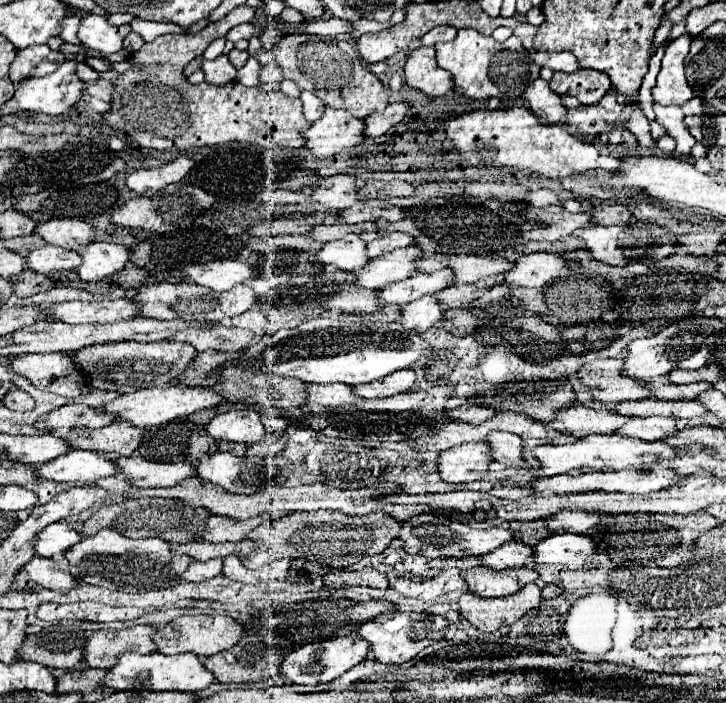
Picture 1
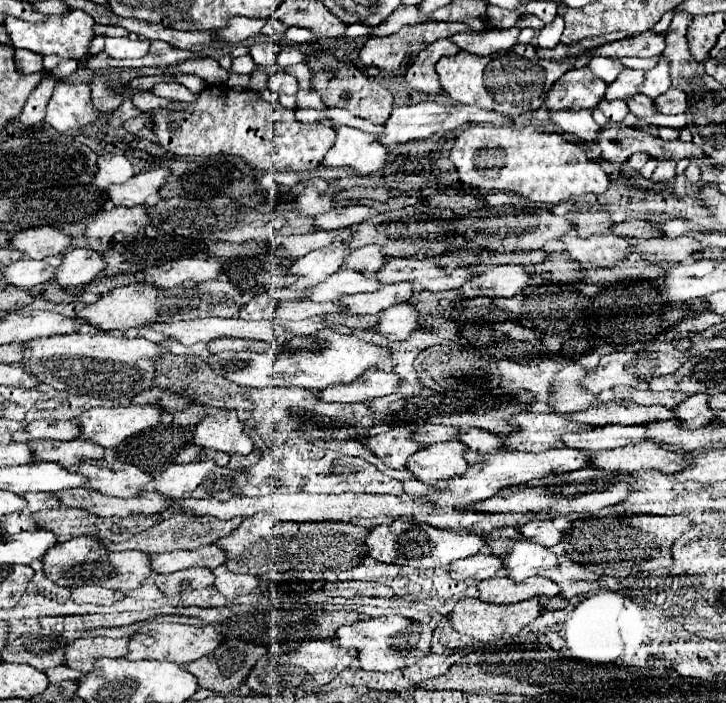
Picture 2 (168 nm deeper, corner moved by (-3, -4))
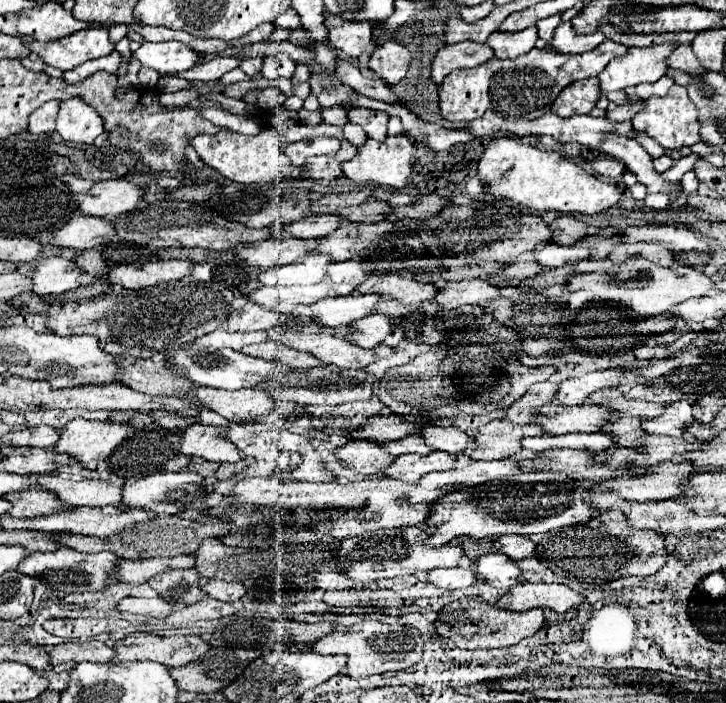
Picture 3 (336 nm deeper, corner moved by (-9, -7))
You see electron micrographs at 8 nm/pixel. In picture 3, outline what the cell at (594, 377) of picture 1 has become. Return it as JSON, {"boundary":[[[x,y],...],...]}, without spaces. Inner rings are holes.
{"boundary":[[[553,382],[533,384],[533,386],[531,386],[517,402],[513,402],[513,406],[507,410],[507,420],[515,422],[515,424],[533,422],[535,416],[539,414],[539,408],[541,408],[541,406],[555,402],[555,388],[559,388],[559,384],[553,384]]]}

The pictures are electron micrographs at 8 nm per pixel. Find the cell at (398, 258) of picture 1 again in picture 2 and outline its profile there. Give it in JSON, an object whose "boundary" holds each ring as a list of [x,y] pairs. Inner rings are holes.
{"boundary":[[[341,269],[337,273],[333,273],[331,277],[327,277],[325,281],[317,283],[313,287],[313,293],[309,295],[311,301],[315,303],[323,303],[323,301],[337,301],[343,295],[349,293],[361,293],[361,291],[373,291],[379,289],[381,283],[377,283],[377,279],[369,277],[369,275],[361,275],[349,269]]]}

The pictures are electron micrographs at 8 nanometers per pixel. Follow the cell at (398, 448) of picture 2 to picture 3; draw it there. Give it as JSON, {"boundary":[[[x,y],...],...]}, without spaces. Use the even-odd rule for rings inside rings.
{"boundary":[[[353,440],[351,444],[337,450],[337,458],[343,460],[345,466],[351,466],[367,476],[385,472],[387,464],[395,460],[395,456],[387,452],[385,444],[375,440]]]}

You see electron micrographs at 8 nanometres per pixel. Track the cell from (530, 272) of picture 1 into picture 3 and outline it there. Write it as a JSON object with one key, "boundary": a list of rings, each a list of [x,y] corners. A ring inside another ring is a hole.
{"boundary":[[[473,278],[473,280],[461,280],[461,282],[441,282],[439,294],[435,296],[435,302],[445,308],[453,310],[465,304],[479,304],[483,306],[491,298],[501,298],[501,288],[495,284],[489,284],[487,280]]]}

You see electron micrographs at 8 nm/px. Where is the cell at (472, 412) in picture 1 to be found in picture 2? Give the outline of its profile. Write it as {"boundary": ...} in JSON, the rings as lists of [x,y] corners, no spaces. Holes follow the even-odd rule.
{"boundary":[[[423,425],[413,433],[413,441],[417,441],[423,447],[439,443],[439,441],[451,441],[451,439],[457,439],[457,427]]]}

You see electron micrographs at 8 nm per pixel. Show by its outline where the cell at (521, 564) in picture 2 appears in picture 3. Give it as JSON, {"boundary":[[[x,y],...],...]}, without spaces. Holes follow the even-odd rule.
{"boundary":[[[501,552],[481,556],[475,562],[477,562],[477,568],[475,568],[477,574],[495,588],[509,590],[511,586],[523,582],[523,570],[517,566],[515,560],[511,560]]]}

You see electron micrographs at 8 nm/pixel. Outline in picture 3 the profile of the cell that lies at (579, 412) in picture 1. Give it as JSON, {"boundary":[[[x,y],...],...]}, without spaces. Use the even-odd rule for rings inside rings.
{"boundary":[[[491,420],[489,424],[479,428],[475,436],[479,448],[465,450],[463,454],[473,460],[501,460],[513,458],[519,450],[523,450],[521,440],[527,436],[543,436],[545,432],[537,424],[513,424],[509,420]]]}

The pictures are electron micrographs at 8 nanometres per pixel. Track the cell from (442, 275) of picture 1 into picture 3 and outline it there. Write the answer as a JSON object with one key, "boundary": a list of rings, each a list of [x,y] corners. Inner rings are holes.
{"boundary":[[[359,294],[359,296],[331,296],[311,306],[311,318],[325,326],[349,326],[355,320],[375,312],[381,296]]]}

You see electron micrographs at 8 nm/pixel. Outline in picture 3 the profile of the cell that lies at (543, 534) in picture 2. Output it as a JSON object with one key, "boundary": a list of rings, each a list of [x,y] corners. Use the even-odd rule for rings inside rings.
{"boundary":[[[519,534],[497,538],[495,548],[515,560],[523,560],[537,554],[537,542],[533,542],[529,536],[519,536]]]}

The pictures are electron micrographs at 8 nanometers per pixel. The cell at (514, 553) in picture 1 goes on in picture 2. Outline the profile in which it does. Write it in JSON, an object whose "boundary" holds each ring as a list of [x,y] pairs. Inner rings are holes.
{"boundary":[[[477,553],[473,557],[459,559],[459,561],[451,563],[447,569],[453,579],[461,579],[461,581],[465,581],[465,579],[485,581],[491,577],[505,575],[505,573],[501,573],[501,557],[495,557],[491,553]]]}

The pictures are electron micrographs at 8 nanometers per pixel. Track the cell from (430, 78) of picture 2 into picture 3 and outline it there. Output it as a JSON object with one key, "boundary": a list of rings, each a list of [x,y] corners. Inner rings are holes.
{"boundary":[[[457,42],[445,44],[431,62],[431,80],[441,84],[443,78],[457,68],[475,68],[493,58],[493,50],[477,42]]]}

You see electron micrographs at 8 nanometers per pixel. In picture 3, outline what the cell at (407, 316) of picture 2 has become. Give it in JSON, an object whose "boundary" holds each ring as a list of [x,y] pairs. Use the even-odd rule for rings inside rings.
{"boundary":[[[371,314],[355,324],[351,324],[351,332],[347,334],[357,346],[361,348],[375,348],[379,346],[391,332],[393,332],[393,320],[383,314]]]}

